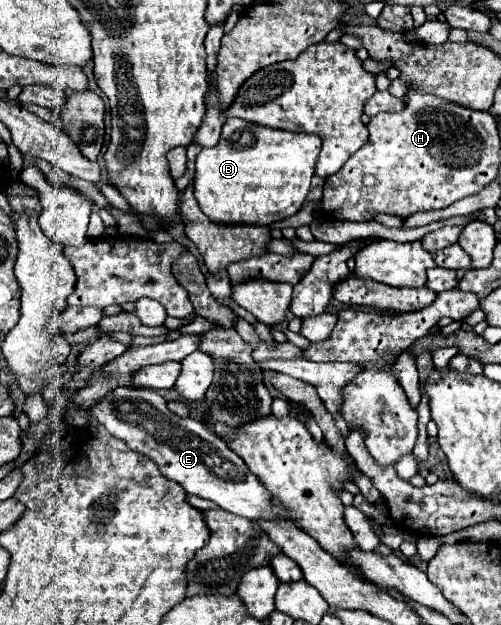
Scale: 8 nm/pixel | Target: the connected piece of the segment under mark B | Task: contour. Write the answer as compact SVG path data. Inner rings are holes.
M227 119L219 143L203 149L195 159L195 199L201 211L217 225L269 227L301 209L309 193L319 151L321 139L317 135L265 129L243 119Z

